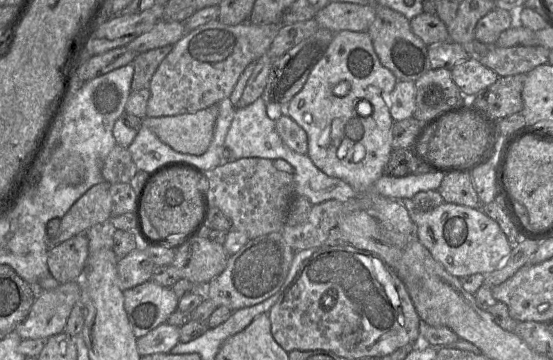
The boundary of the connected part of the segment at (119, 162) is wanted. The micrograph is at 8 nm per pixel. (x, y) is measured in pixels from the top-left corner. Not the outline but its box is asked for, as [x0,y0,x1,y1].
[101,145,138,184]

